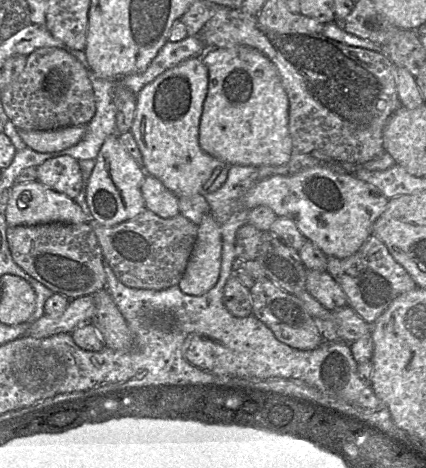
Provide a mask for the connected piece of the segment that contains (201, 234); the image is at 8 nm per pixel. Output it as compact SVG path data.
M211 213L203 217L197 231L192 254L178 283L183 293L193 296L203 295L215 286L222 254L221 226Z

